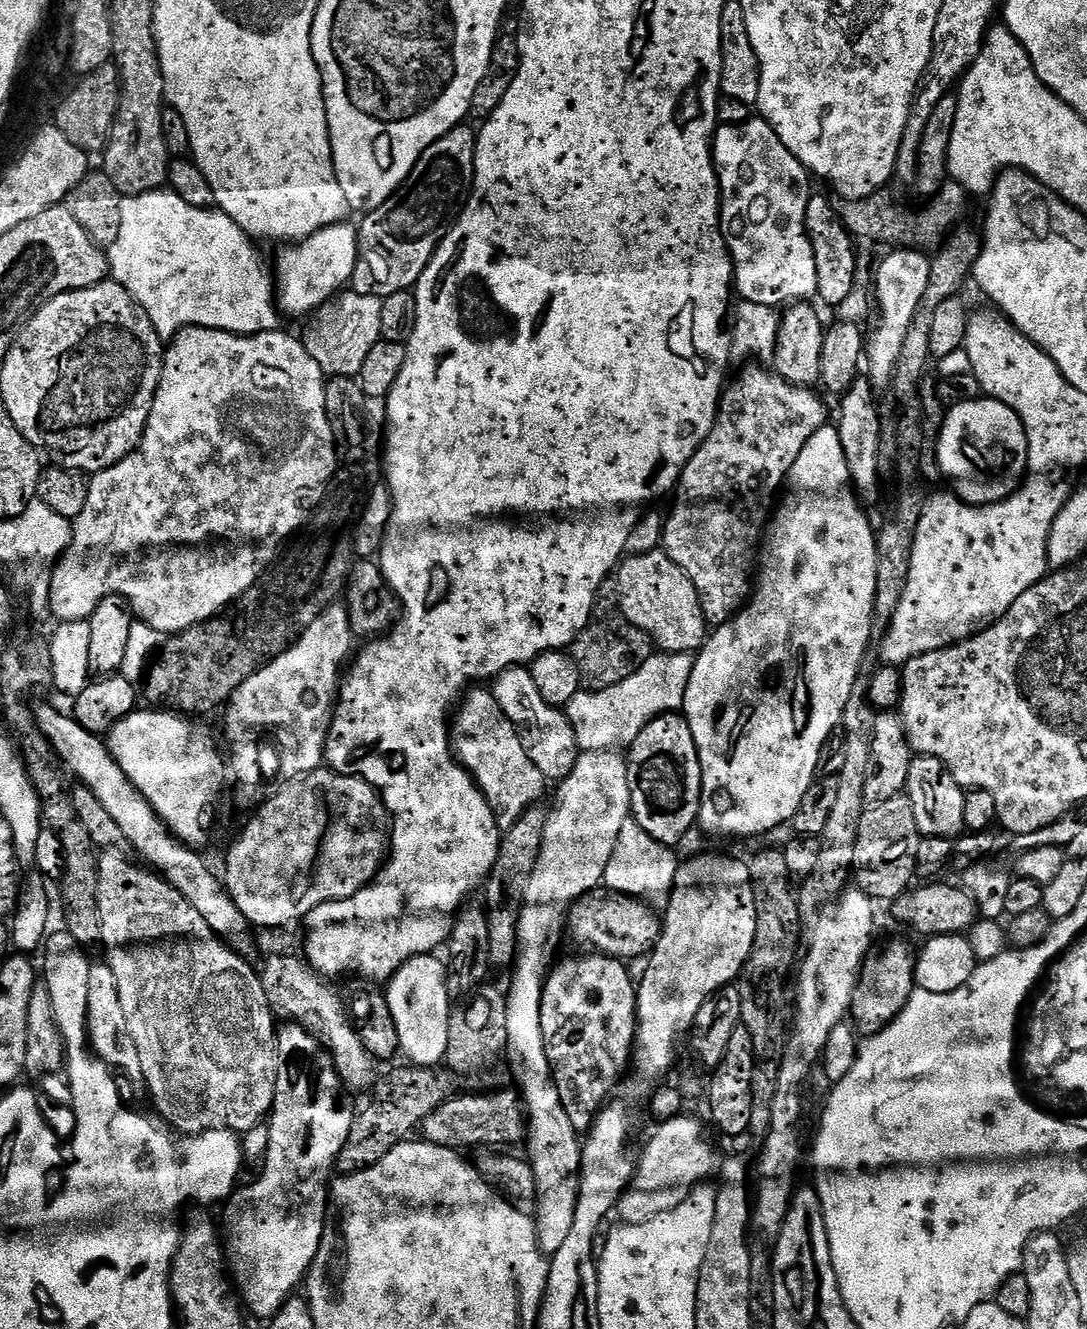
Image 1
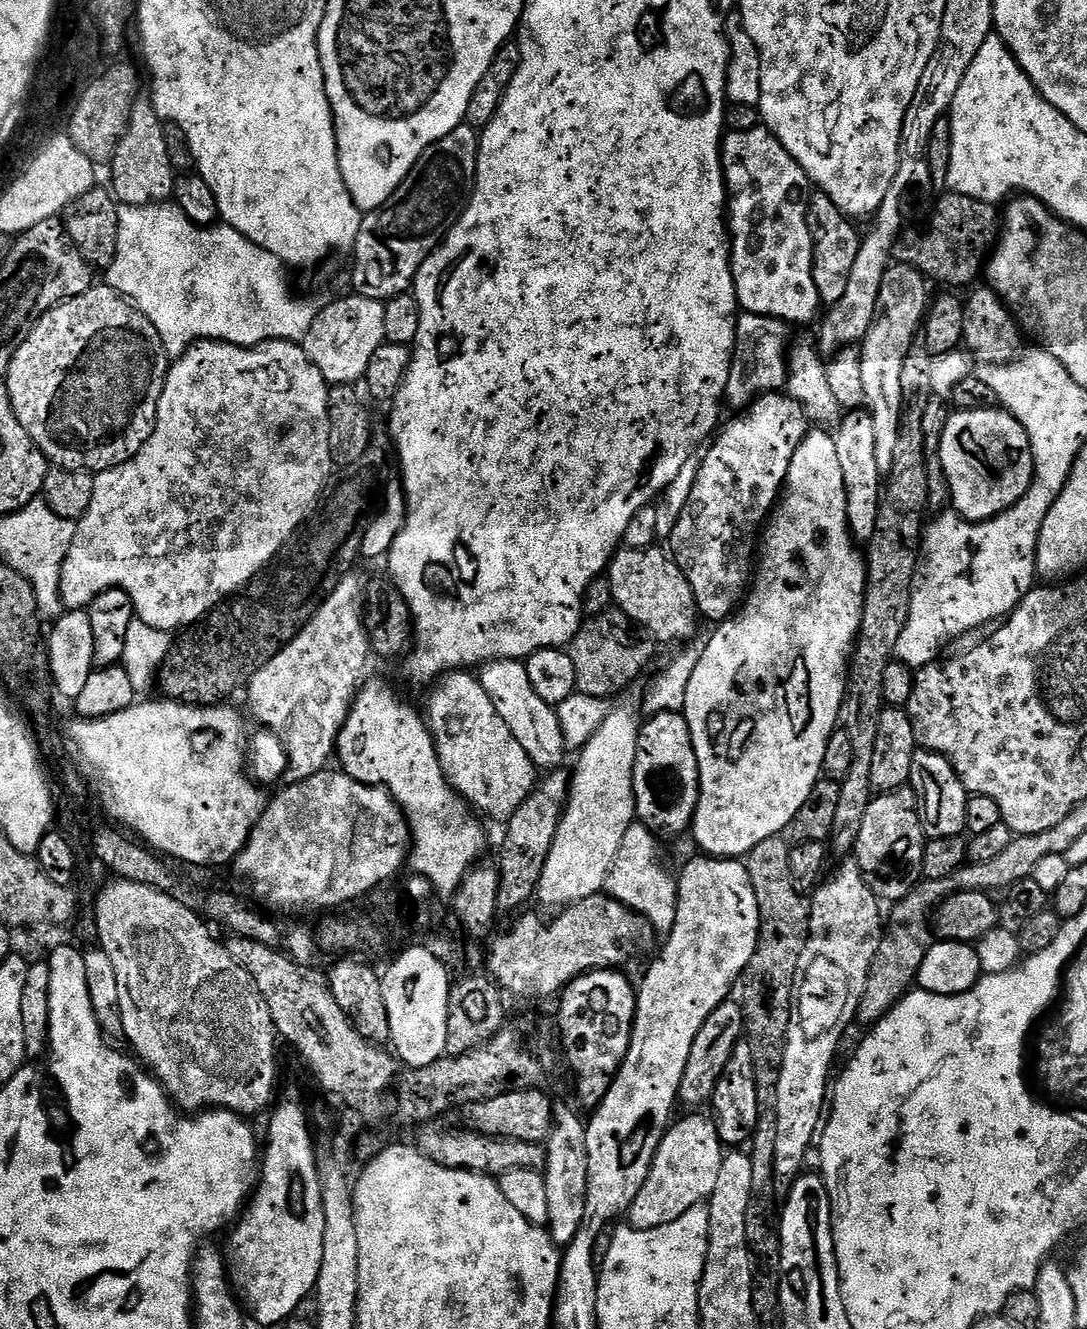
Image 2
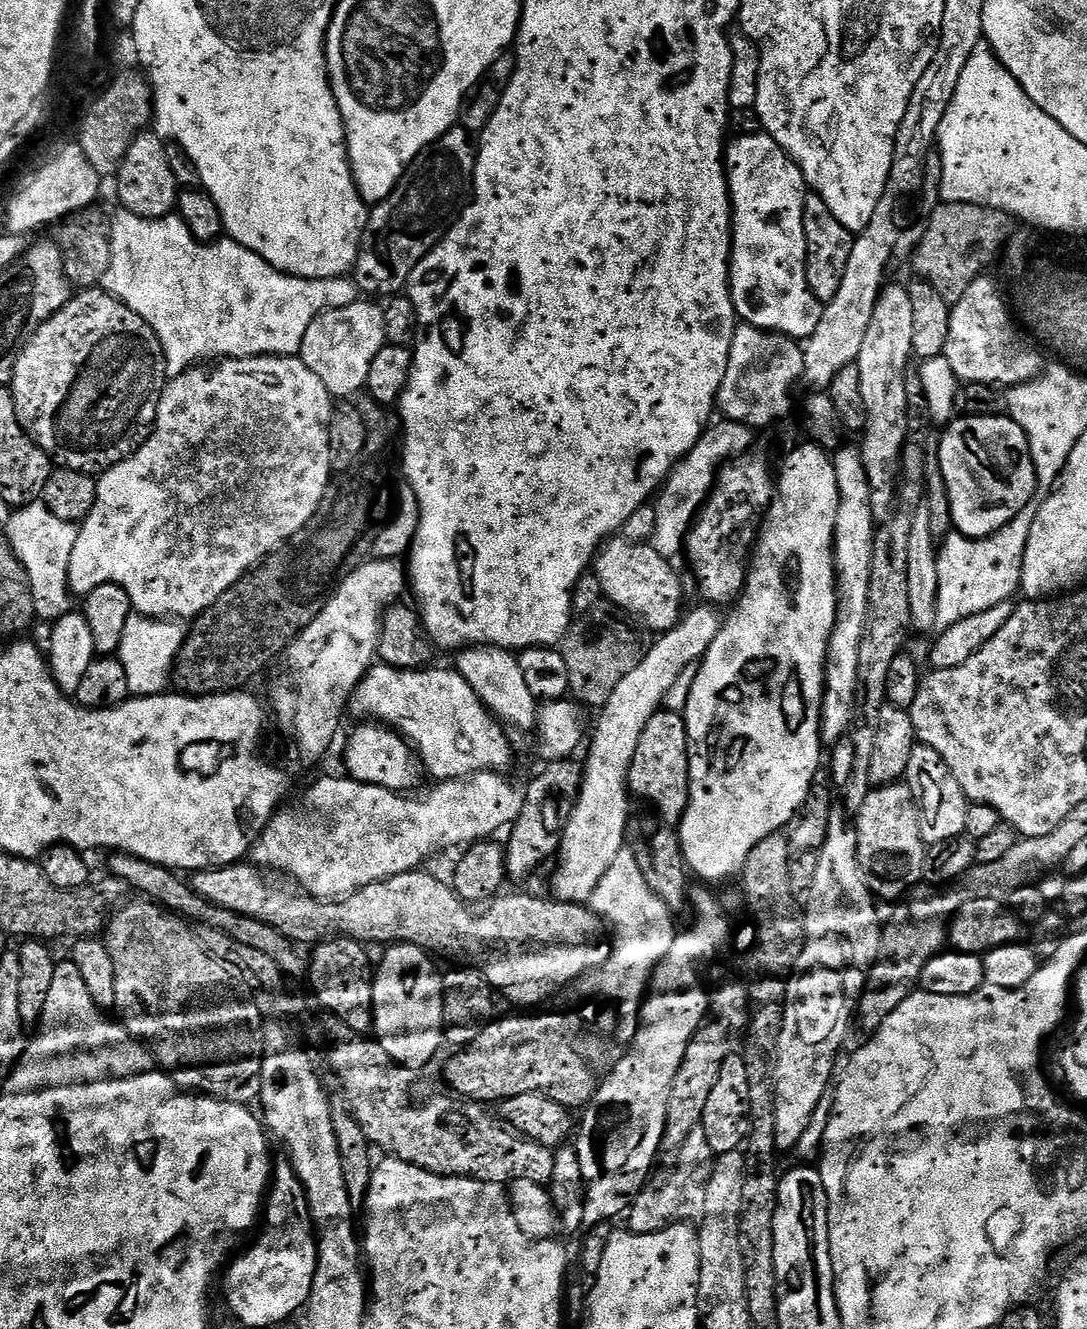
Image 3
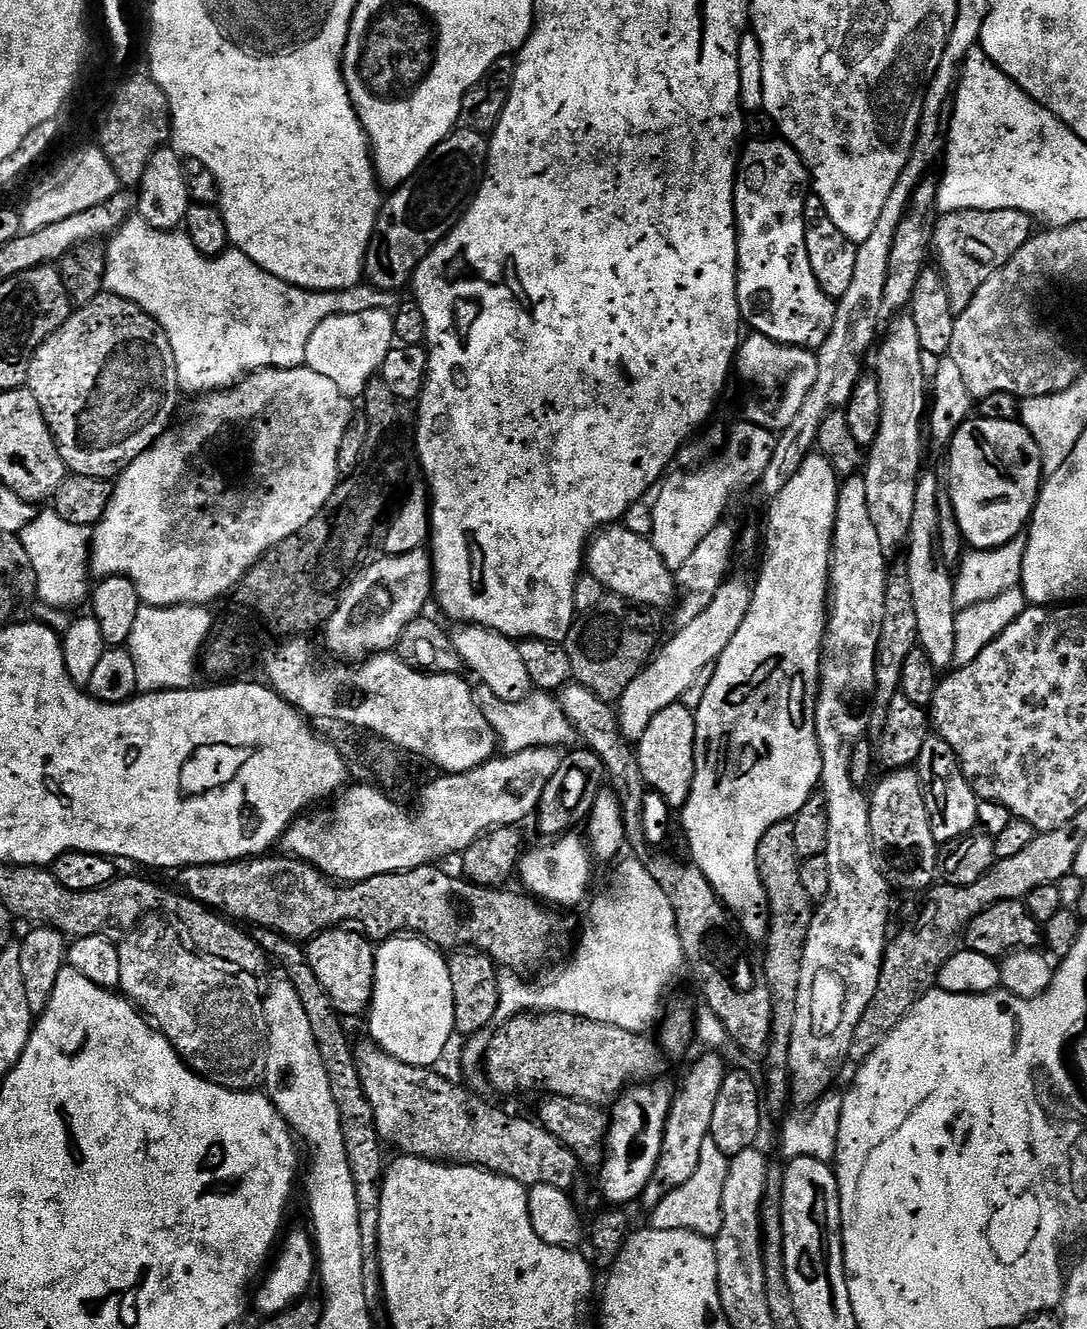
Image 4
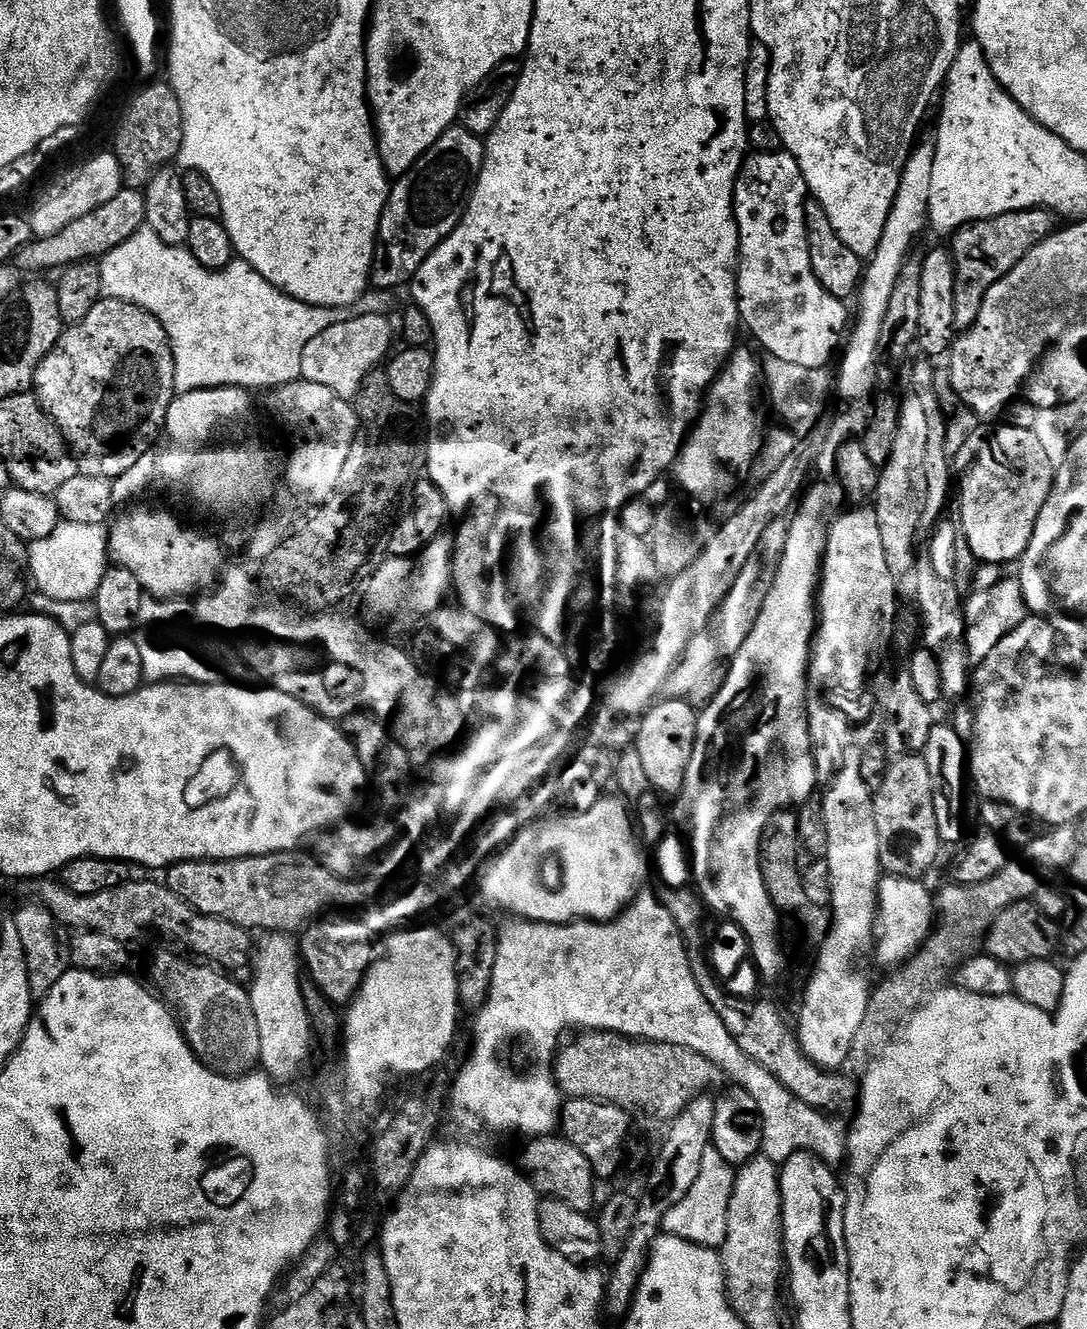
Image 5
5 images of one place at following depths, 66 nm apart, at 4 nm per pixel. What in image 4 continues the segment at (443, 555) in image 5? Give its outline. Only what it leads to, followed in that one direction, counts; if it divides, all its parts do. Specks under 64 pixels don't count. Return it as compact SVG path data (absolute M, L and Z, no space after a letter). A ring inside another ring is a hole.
M423 547L399 556L382 556L382 559L362 572L363 570L343 589L334 614L322 628L325 646L336 655L333 657L344 662L363 662L373 654L392 652L402 638L406 626L422 616L425 611L423 608L427 606L428 600L430 604L434 596L432 557Z

